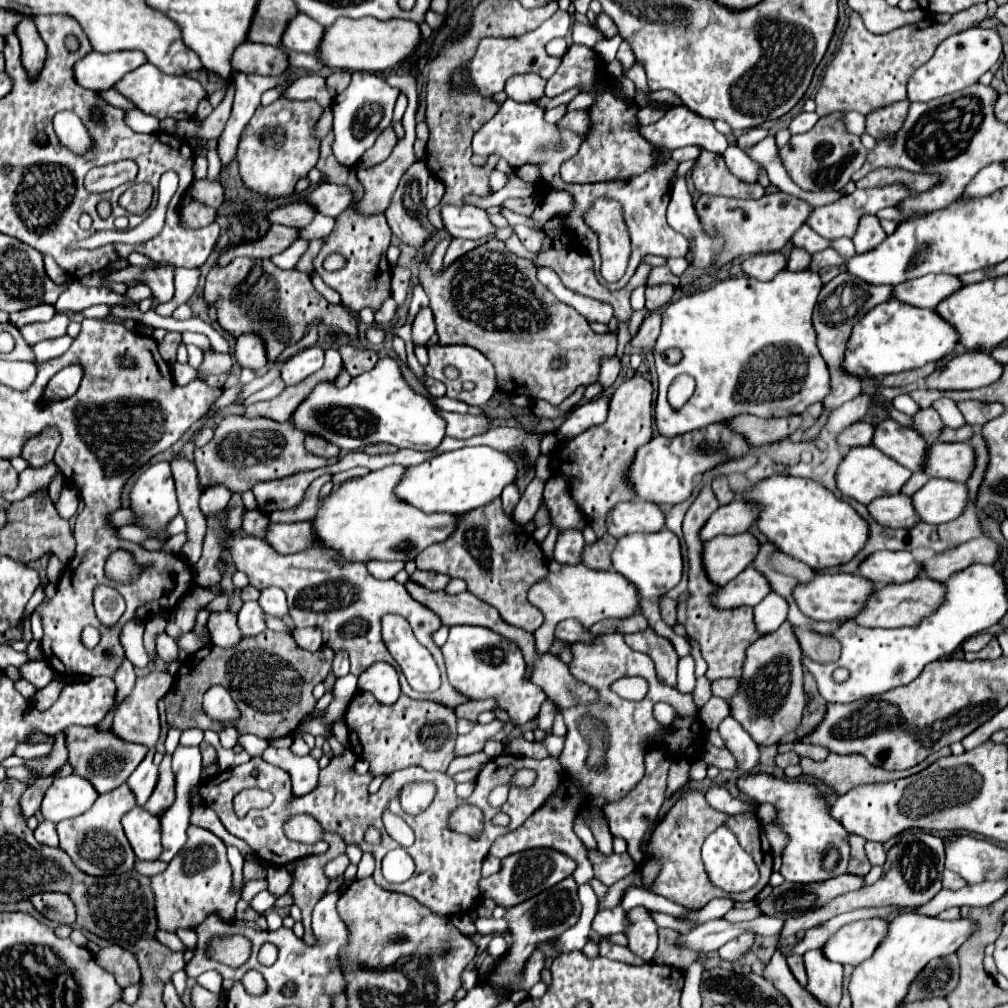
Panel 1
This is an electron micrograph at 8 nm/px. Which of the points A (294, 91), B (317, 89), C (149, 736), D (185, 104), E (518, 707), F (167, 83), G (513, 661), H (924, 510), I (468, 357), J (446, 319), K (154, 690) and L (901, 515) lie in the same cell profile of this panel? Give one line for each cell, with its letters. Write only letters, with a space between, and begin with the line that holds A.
A B
C K
D F
E G
H
I
J
L

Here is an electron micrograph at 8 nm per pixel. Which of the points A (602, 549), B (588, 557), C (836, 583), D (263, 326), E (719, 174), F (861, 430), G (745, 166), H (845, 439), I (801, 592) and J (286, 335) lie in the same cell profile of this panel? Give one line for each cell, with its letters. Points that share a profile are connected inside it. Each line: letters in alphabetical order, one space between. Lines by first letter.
A B
C I
D J
E
F H
G

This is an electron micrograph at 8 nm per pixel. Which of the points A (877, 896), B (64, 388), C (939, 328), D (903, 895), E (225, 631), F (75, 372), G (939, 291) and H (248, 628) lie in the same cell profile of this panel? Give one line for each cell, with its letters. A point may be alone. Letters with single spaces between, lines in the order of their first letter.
A D
B F
C
E
G
H

